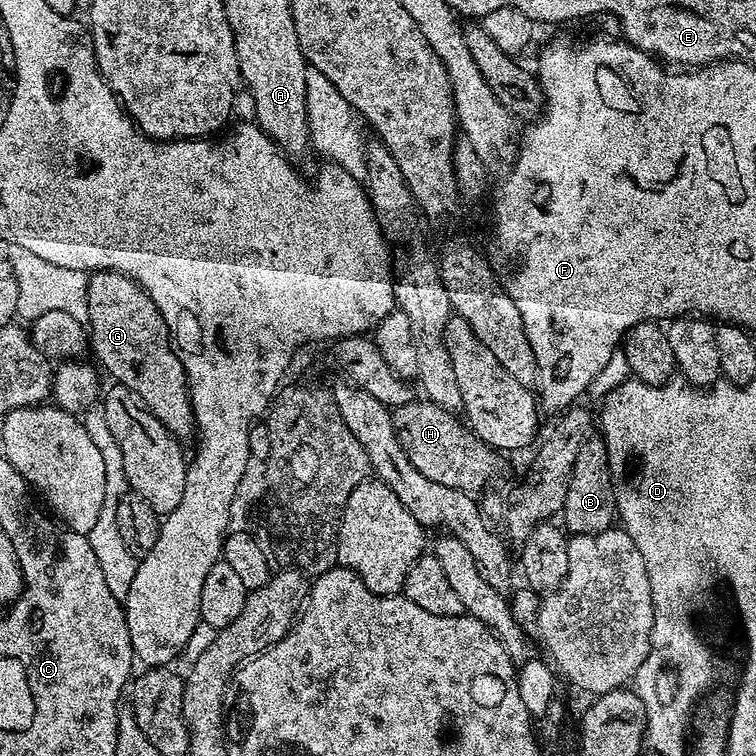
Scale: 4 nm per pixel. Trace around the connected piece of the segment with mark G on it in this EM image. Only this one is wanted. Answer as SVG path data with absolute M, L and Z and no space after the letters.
M93 272L88 277L88 286L89 314L86 324L90 329L90 352L91 355L96 355L95 363L105 373L108 371L115 383L124 384L134 392L173 436L185 438L191 432L193 435L198 427L196 415L192 412L192 399L188 393L188 376L184 373L184 367L168 335L168 327L158 306L154 306L154 302L140 284L135 284L129 276L121 272Z

